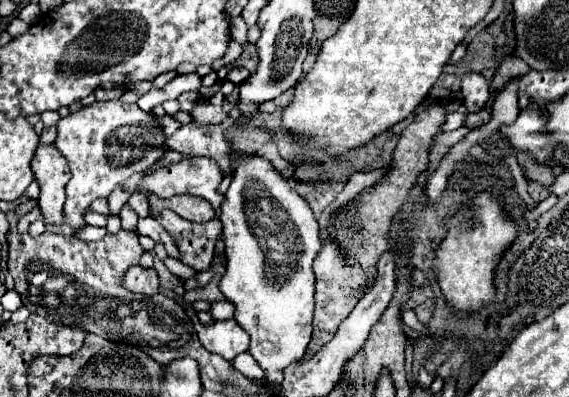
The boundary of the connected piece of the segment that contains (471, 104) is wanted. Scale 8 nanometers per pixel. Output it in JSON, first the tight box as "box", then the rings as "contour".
{"box":[462,74,490,112],"contour":[[[466,74],[462,80],[462,96],[468,112],[480,112],[490,100],[490,84],[482,78],[482,74]]]}

